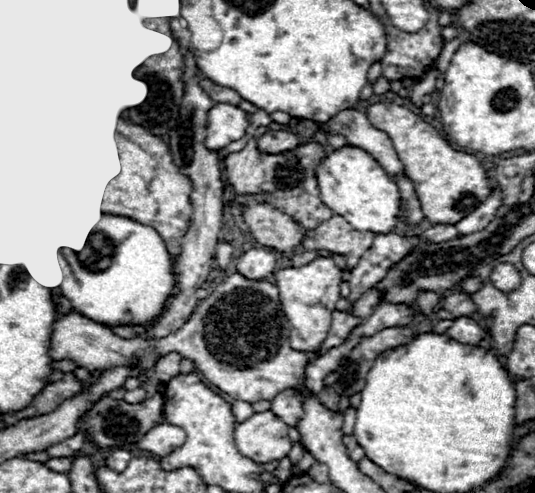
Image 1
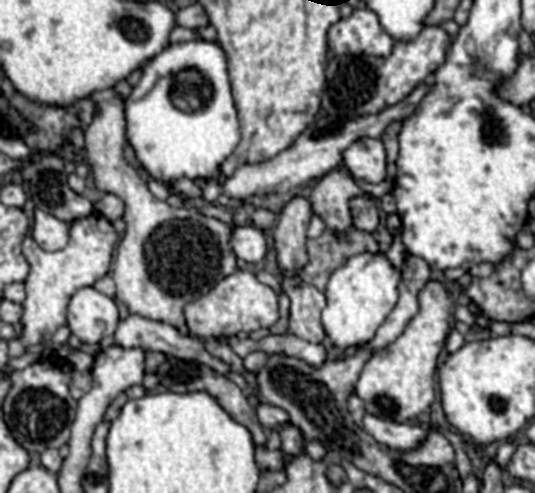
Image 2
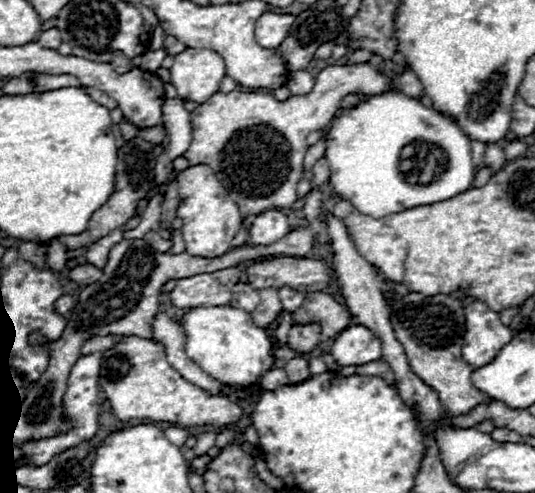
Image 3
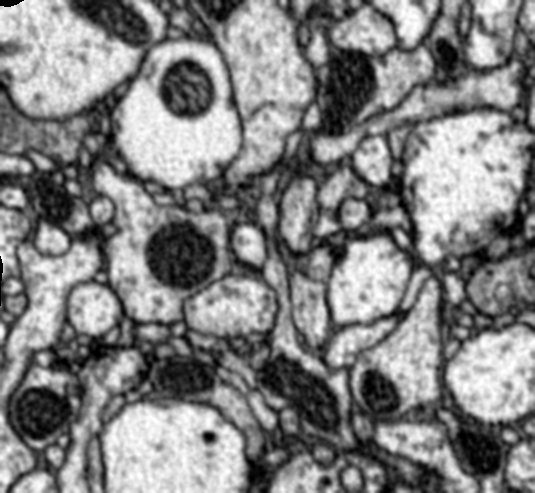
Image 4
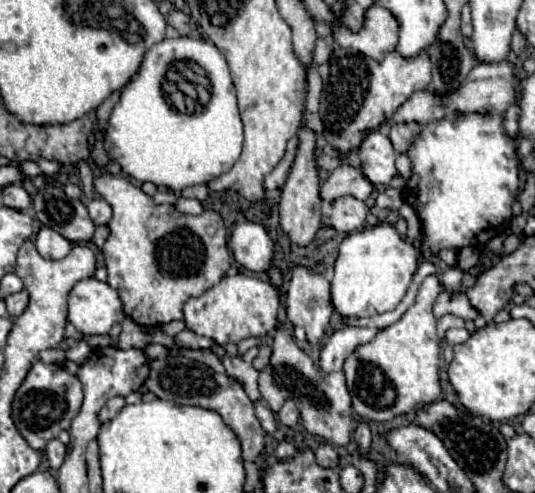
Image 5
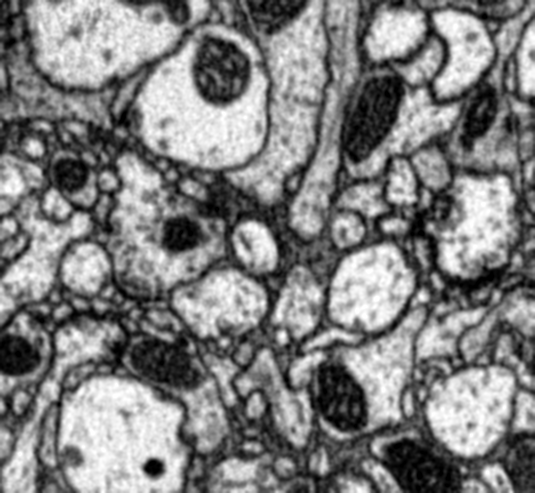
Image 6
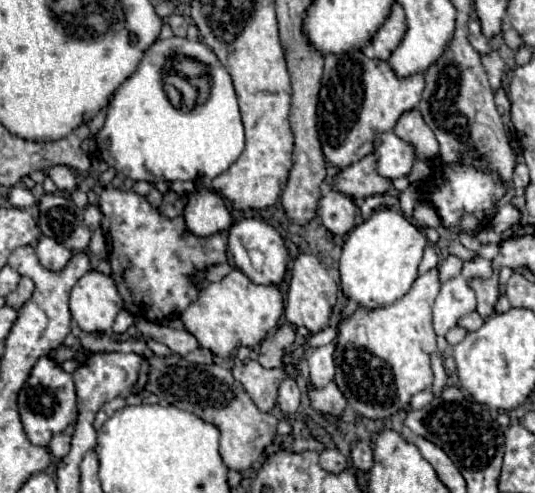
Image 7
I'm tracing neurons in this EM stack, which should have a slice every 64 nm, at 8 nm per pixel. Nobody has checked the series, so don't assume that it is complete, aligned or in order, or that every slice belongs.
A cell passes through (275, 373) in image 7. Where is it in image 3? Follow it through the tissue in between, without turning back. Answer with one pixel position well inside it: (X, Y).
(150, 220)

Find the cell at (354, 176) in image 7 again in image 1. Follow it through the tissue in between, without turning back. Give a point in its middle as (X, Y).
(289, 179)

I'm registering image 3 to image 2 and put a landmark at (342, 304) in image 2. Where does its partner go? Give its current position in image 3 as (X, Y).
(212, 323)

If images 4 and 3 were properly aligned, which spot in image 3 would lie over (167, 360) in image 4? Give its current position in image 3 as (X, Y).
(151, 149)

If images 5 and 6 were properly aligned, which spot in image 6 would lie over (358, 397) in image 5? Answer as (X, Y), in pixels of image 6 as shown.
(325, 412)

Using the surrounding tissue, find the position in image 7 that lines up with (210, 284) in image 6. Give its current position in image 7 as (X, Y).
(219, 295)

